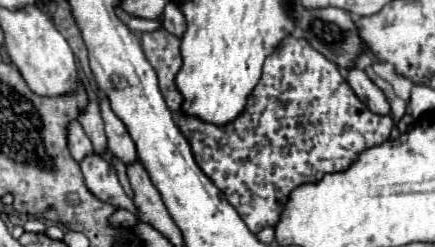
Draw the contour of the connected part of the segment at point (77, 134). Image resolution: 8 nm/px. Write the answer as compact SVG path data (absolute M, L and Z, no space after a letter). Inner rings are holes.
M72 120L72 122L68 124L66 132L68 132L68 150L70 150L72 158L74 158L76 162L80 162L86 154L92 152L92 142L90 142L90 138L86 136L86 132L82 130L82 126L80 126L78 120Z

